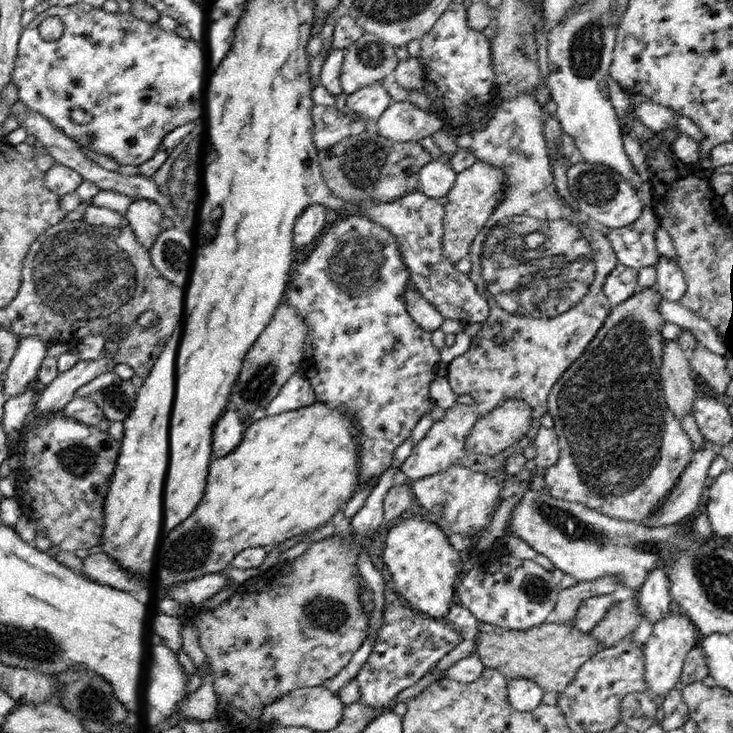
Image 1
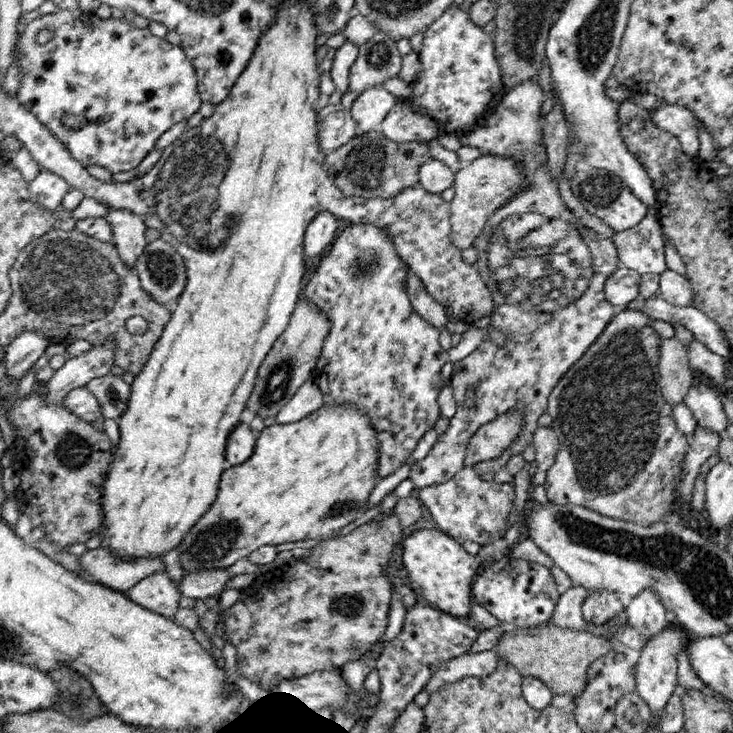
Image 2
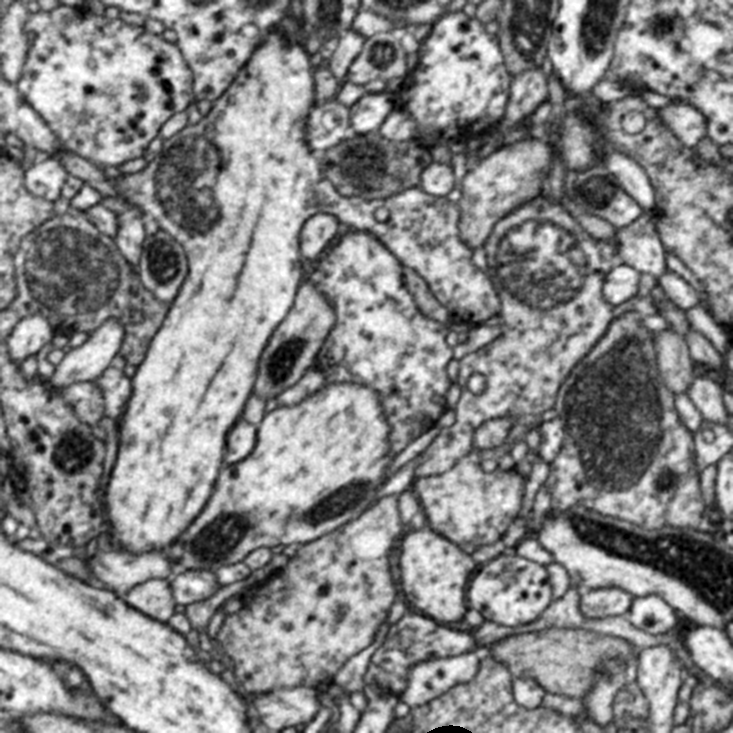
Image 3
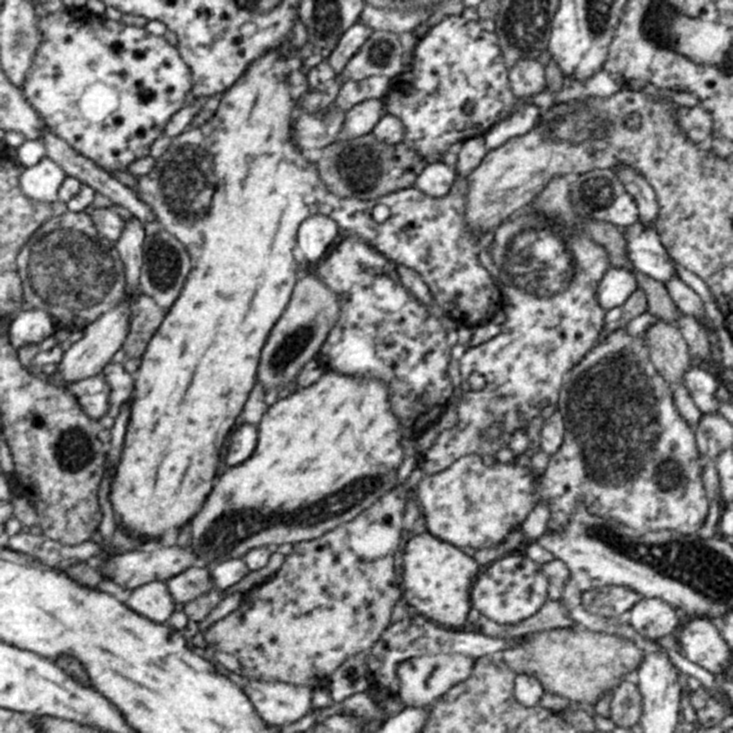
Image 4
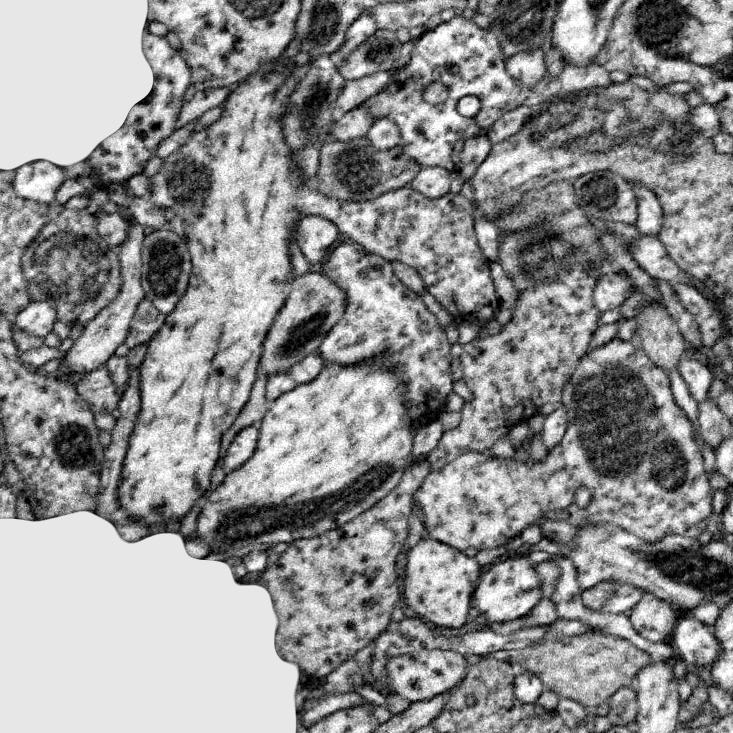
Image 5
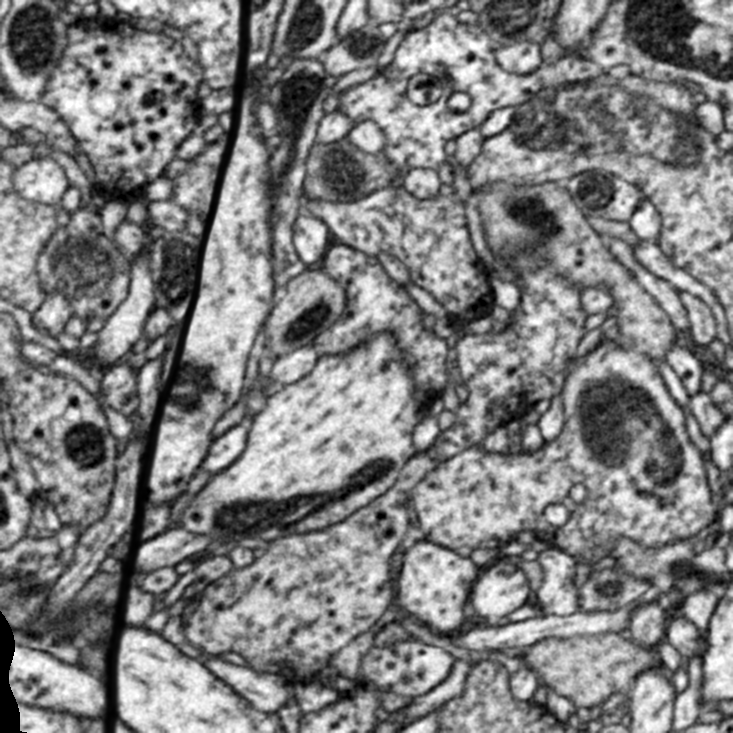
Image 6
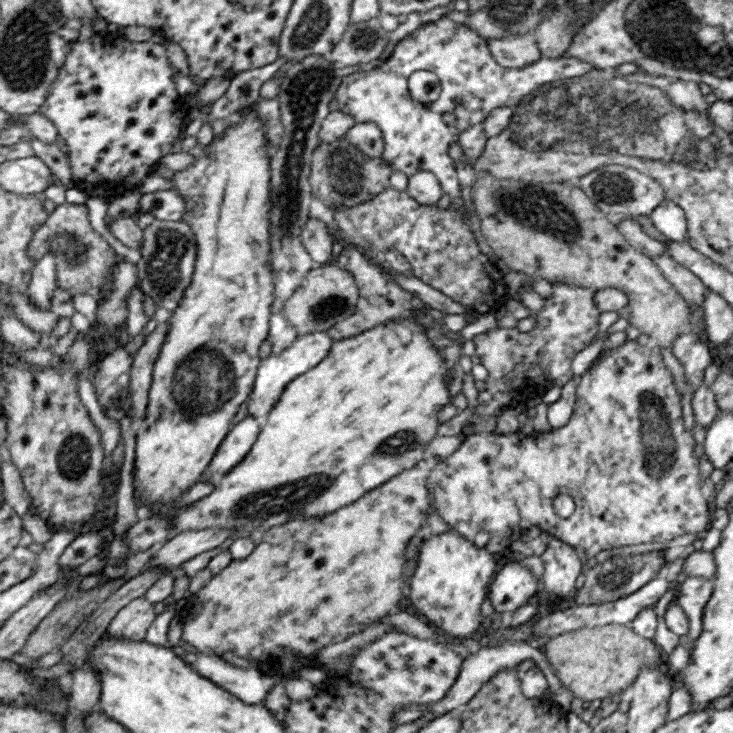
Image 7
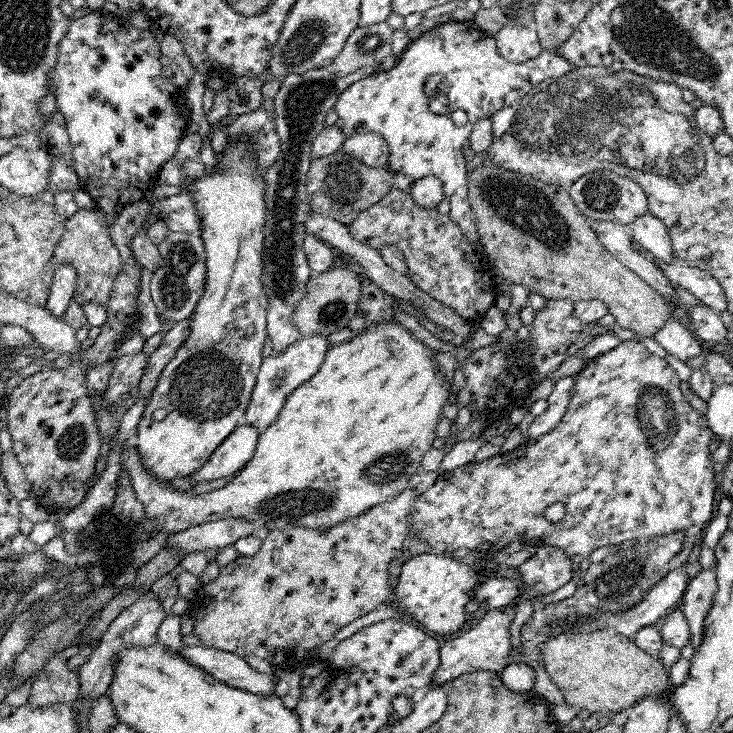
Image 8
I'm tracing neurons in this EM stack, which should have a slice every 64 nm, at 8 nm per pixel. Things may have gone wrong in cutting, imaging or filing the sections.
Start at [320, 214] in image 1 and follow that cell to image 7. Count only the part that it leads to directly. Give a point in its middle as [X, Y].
[317, 238]

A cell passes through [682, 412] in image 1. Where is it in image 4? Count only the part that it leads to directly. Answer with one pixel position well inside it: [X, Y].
[667, 349]

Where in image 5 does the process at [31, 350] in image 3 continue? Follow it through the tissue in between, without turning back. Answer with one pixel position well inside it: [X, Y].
[39, 319]

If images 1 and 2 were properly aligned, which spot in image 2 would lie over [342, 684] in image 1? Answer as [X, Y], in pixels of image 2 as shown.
[365, 671]

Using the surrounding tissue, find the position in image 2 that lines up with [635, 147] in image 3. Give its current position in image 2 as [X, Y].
[637, 148]

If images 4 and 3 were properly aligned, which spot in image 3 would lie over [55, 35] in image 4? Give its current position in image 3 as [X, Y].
[55, 35]

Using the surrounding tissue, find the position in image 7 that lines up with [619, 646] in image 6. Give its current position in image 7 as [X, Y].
[621, 636]

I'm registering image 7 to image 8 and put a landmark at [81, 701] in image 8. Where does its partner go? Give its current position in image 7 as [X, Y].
[76, 701]

